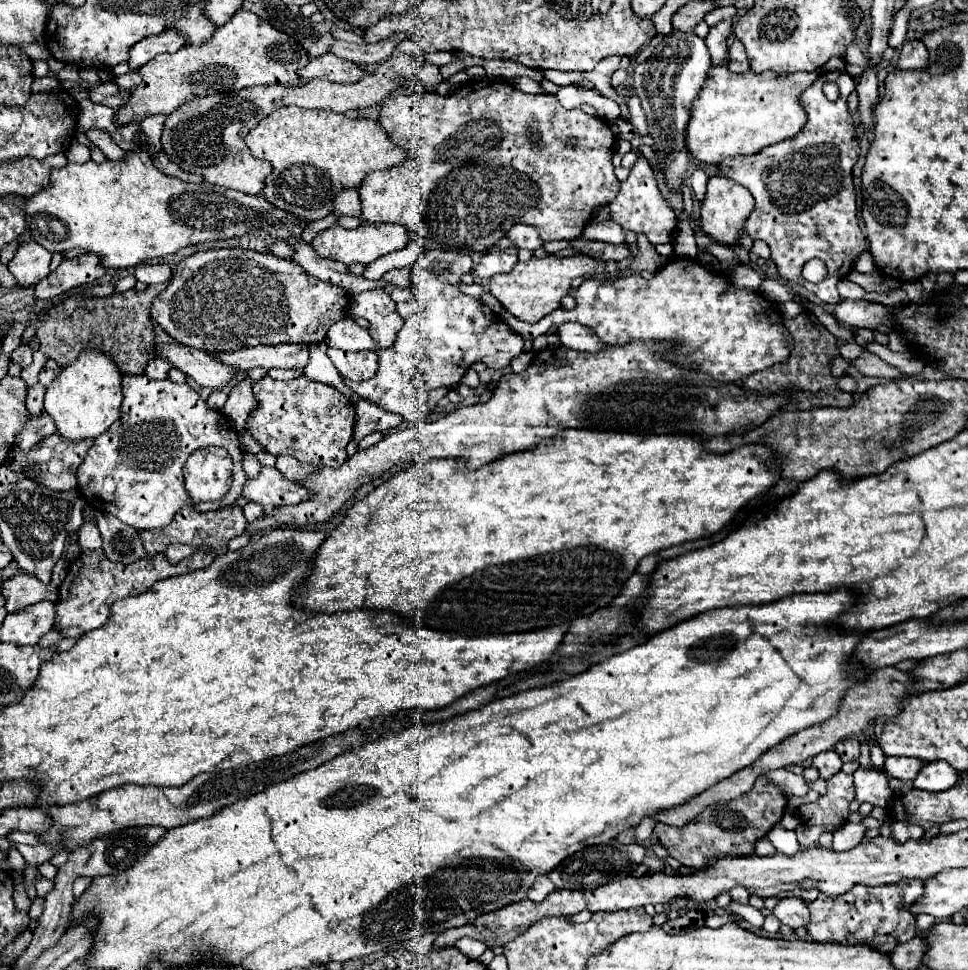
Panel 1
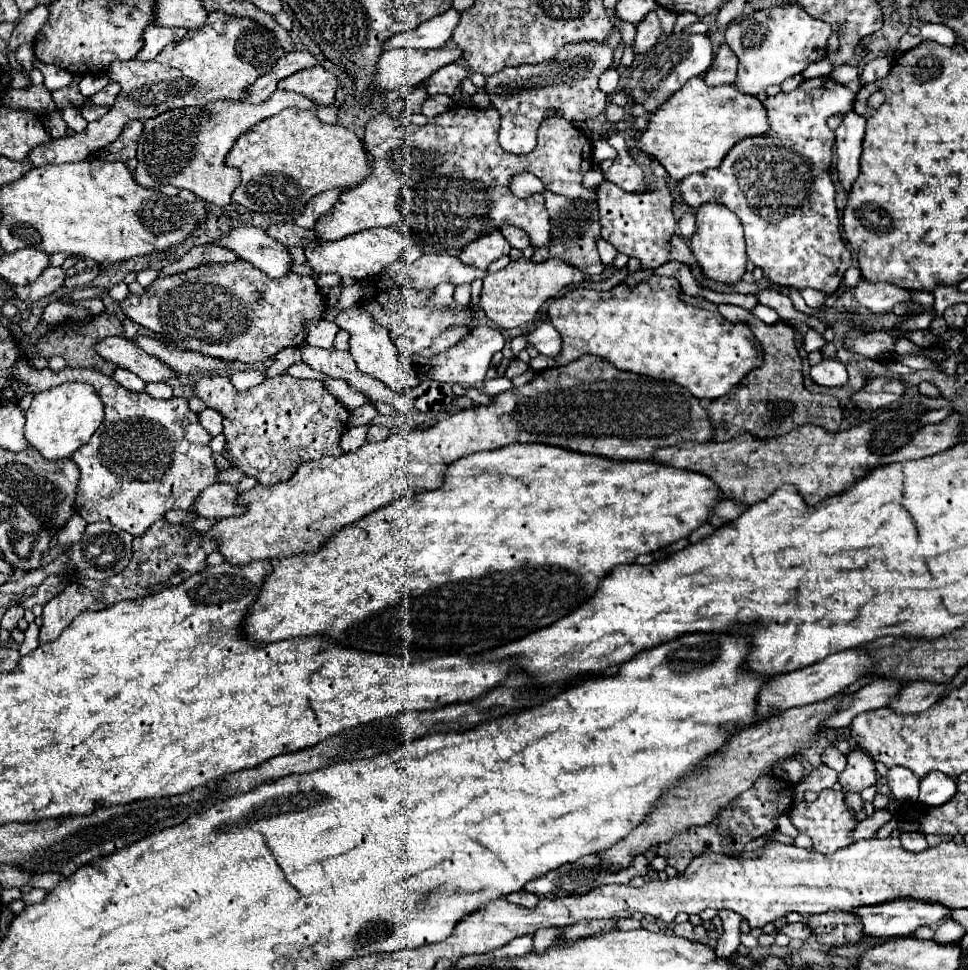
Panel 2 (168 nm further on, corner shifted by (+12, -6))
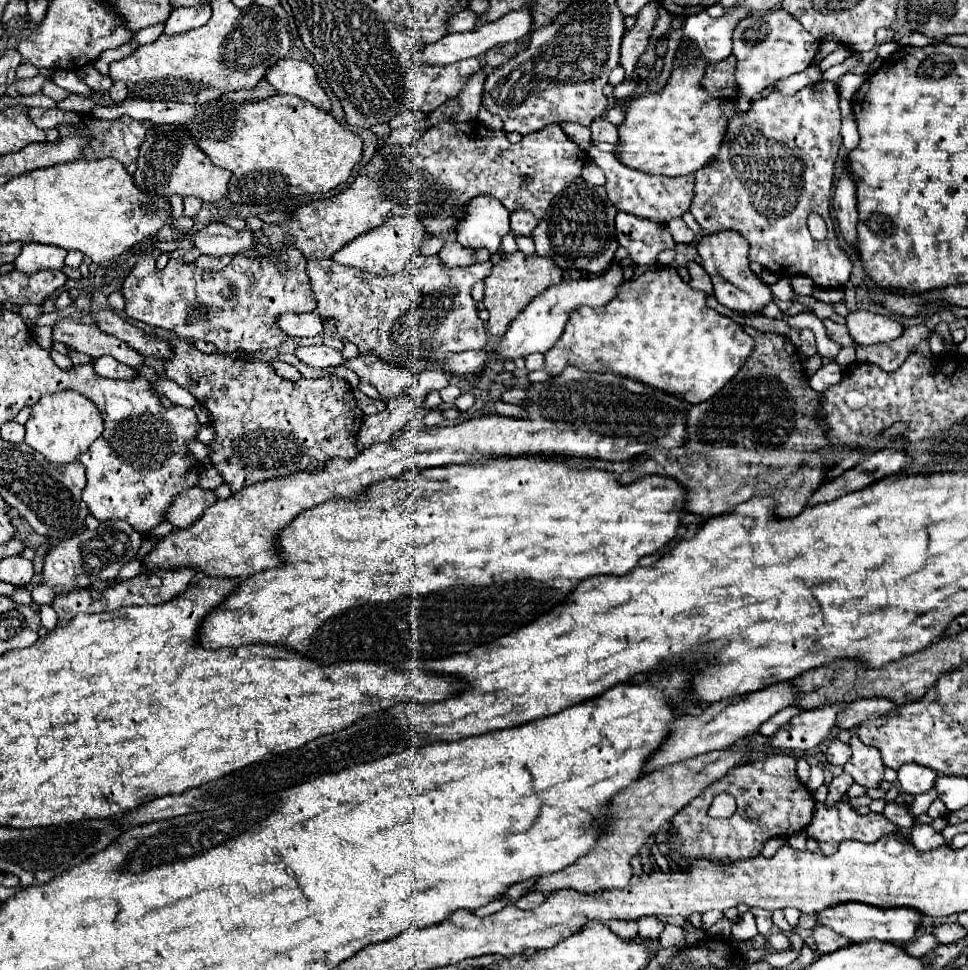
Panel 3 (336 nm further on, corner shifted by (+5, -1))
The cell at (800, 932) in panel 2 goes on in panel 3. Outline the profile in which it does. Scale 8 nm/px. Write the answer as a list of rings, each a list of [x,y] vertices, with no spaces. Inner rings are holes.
[[[815,925],[811,929],[811,937],[815,939],[815,945],[817,945],[817,951],[819,953],[833,953],[833,951],[837,951],[841,947],[851,945],[849,939],[837,935],[833,929],[829,929],[825,925]]]

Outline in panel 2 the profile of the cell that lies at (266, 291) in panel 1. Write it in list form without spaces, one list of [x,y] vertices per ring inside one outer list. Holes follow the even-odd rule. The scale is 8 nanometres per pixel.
[[[246,262],[232,264],[214,264],[198,266],[190,272],[176,276],[156,278],[142,296],[128,296],[120,302],[122,312],[136,324],[152,330],[162,340],[178,346],[180,350],[200,352],[204,356],[220,360],[238,360],[238,362],[258,362],[276,356],[286,346],[300,346],[304,342],[302,320],[322,316],[326,306],[322,294],[312,276],[302,276],[288,272],[280,278],[270,278]]]

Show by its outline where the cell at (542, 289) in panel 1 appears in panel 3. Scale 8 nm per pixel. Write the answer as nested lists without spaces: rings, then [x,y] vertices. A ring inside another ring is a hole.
[[[521,251],[517,253],[503,253],[501,263],[493,267],[491,275],[485,279],[485,309],[491,313],[489,321],[487,321],[487,329],[491,335],[505,335],[505,331],[509,329],[513,317],[517,317],[517,313],[521,313],[521,309],[525,309],[525,305],[529,305],[533,301],[533,297],[537,297],[539,293],[543,293],[545,289],[549,289],[551,285],[557,285],[561,281],[567,279],[579,279],[581,271],[579,269],[559,269],[555,265],[553,259],[549,257],[539,257],[539,255],[525,255]]]

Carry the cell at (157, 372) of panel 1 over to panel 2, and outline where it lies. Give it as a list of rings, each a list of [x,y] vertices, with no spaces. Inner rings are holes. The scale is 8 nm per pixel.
[[[116,368],[114,374],[112,374],[112,378],[114,378],[120,386],[124,386],[126,390],[132,390],[132,392],[142,392],[144,386],[146,386],[146,382],[140,380],[136,374],[126,372],[126,370],[122,370],[122,368]]]

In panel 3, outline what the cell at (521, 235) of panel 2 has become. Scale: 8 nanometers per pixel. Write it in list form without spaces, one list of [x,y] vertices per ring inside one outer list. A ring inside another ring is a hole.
[[[515,211],[511,213],[511,233],[515,237],[533,237],[533,229],[537,227],[537,217],[529,211]]]

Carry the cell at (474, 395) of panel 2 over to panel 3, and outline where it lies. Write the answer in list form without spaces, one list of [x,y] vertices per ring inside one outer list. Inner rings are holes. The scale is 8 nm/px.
[[[511,387],[511,389],[505,389],[501,393],[501,401],[511,403],[511,405],[521,405],[525,401],[525,393],[521,389],[517,389],[517,387]]]

